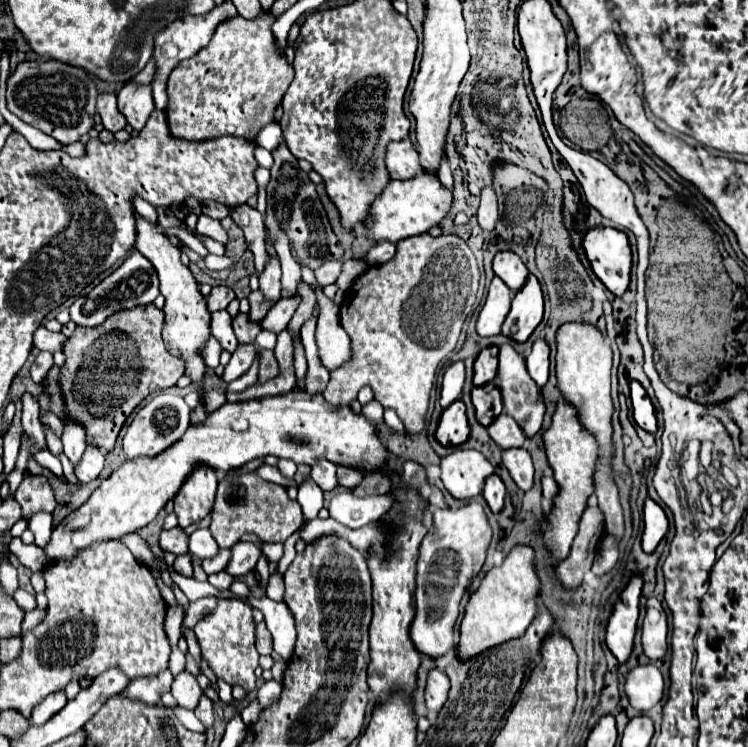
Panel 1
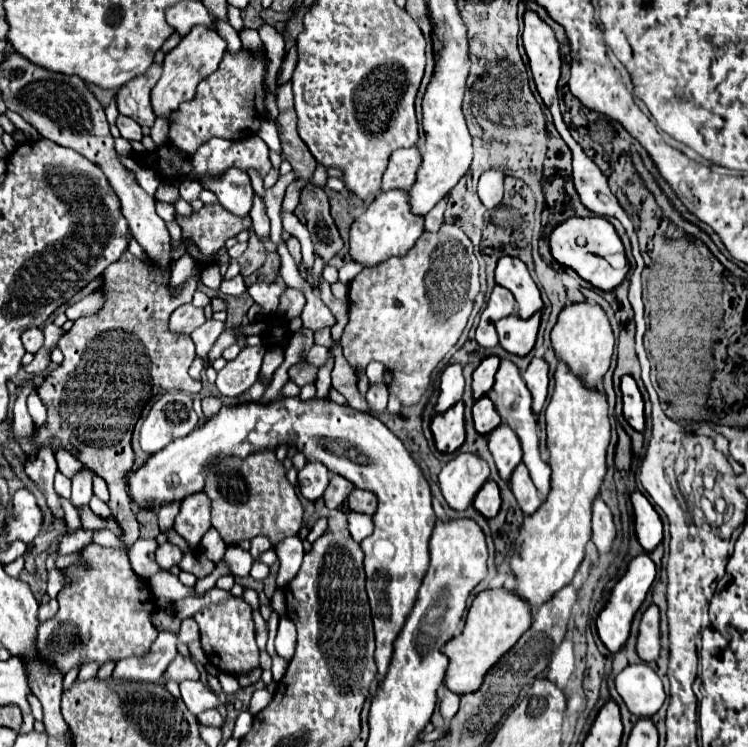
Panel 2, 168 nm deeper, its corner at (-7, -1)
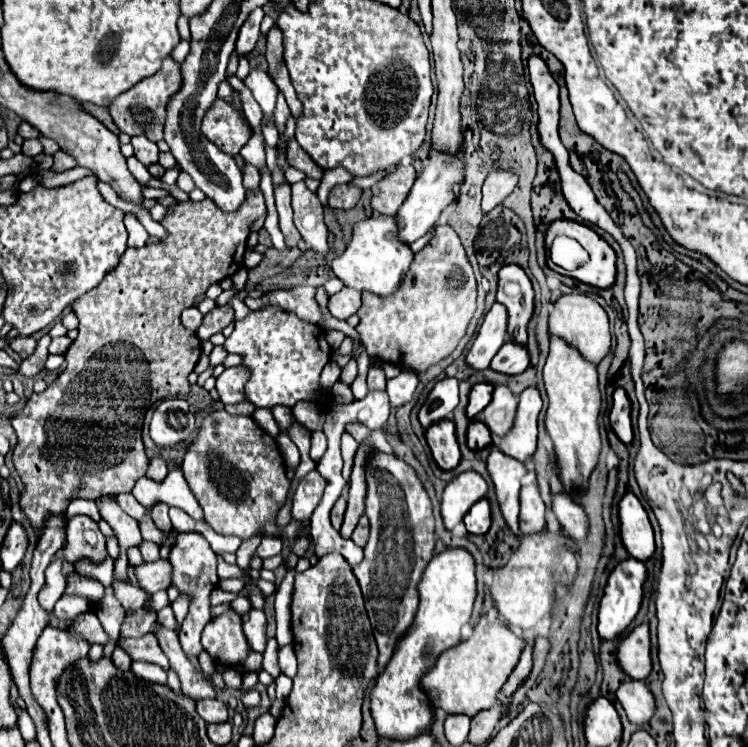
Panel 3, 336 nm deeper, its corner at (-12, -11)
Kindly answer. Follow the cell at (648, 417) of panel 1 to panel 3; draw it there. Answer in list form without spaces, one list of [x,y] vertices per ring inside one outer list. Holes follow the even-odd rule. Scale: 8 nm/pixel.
[[[616,389],[612,395],[612,409],[610,409],[610,427],[616,433],[616,437],[624,443],[632,443],[632,421],[630,421],[630,401],[626,397],[624,389]]]

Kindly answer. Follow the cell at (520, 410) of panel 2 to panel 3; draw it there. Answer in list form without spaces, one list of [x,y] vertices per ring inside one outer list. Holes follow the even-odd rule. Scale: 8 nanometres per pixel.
[[[498,385],[492,393],[492,401],[488,407],[480,413],[480,421],[490,429],[494,437],[504,437],[508,433],[508,427],[512,427],[516,411],[516,395],[506,385]]]

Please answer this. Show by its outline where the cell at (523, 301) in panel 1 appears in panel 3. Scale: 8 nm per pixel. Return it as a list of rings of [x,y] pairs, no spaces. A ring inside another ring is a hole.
[[[506,341],[496,353],[496,357],[492,359],[490,369],[504,375],[518,375],[528,367],[528,363],[530,363],[530,357],[528,357],[526,347]]]

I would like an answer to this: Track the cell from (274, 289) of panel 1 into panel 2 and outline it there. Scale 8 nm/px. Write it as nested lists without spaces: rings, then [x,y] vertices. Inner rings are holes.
[[[255,197],[253,209],[251,209],[251,221],[253,221],[253,231],[259,239],[269,239],[269,217],[265,213],[265,205],[259,197]]]

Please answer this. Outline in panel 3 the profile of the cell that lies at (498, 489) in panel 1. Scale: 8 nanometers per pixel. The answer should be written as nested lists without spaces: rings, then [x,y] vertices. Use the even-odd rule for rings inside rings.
[[[480,499],[470,507],[464,517],[464,525],[470,535],[484,535],[490,529],[490,505],[486,499]]]

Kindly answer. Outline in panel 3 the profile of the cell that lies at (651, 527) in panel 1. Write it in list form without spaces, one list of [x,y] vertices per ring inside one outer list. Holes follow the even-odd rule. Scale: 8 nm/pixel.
[[[628,491],[618,503],[618,519],[620,519],[620,539],[626,551],[638,559],[646,561],[654,553],[654,531],[648,521],[648,515],[636,495]]]

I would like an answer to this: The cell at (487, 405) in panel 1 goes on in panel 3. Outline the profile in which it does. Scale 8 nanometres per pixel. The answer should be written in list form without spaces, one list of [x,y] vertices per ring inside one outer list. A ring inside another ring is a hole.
[[[478,421],[470,423],[470,427],[468,427],[468,447],[470,447],[472,451],[476,451],[476,449],[488,447],[490,443],[492,443],[492,441],[490,441],[490,435],[488,435],[488,427],[484,427],[484,425],[478,423]]]

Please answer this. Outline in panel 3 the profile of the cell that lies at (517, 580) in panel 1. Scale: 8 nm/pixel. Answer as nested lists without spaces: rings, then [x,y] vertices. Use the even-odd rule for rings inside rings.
[[[482,617],[474,627],[472,637],[444,651],[428,671],[428,675],[420,679],[420,685],[434,709],[444,709],[448,715],[474,717],[480,711],[496,705],[496,695],[516,667],[522,645],[524,639],[516,637],[510,627],[504,627],[504,623],[500,623],[500,619],[488,621],[486,617]]]

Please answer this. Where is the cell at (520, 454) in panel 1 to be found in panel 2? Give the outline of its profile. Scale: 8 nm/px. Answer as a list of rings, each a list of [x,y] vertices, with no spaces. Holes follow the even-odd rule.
[[[525,463],[515,467],[515,471],[511,475],[511,491],[517,497],[517,503],[525,515],[531,515],[541,505],[541,497],[539,497],[537,489],[529,477]]]

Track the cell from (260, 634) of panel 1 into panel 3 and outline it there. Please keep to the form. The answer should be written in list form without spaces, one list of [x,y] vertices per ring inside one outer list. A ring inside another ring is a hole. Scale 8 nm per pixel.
[[[250,609],[246,615],[242,615],[242,631],[252,651],[264,653],[266,649],[266,617],[264,611]]]

